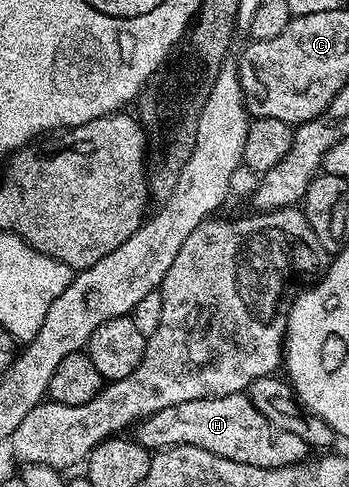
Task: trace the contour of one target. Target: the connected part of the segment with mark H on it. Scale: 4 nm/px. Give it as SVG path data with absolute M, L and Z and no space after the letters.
M246 393L173 404L173 408L165 408L142 419L134 427L133 438L149 452L165 450L169 446L196 446L205 448L205 452L225 456L225 460L237 460L241 464L270 470L293 467L309 454L301 436L293 436L293 432L272 426L261 412L257 412Z

